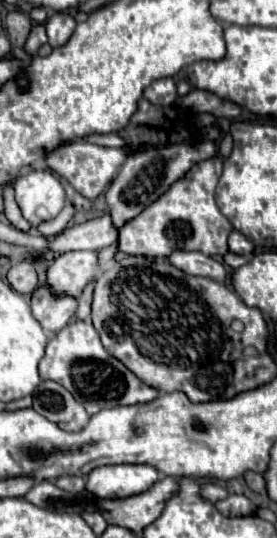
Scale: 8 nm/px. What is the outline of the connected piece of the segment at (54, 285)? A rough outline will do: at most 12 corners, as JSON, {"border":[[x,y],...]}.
{"border":[[68,251],[50,265],[54,295],[76,299],[98,275],[96,251]]}

